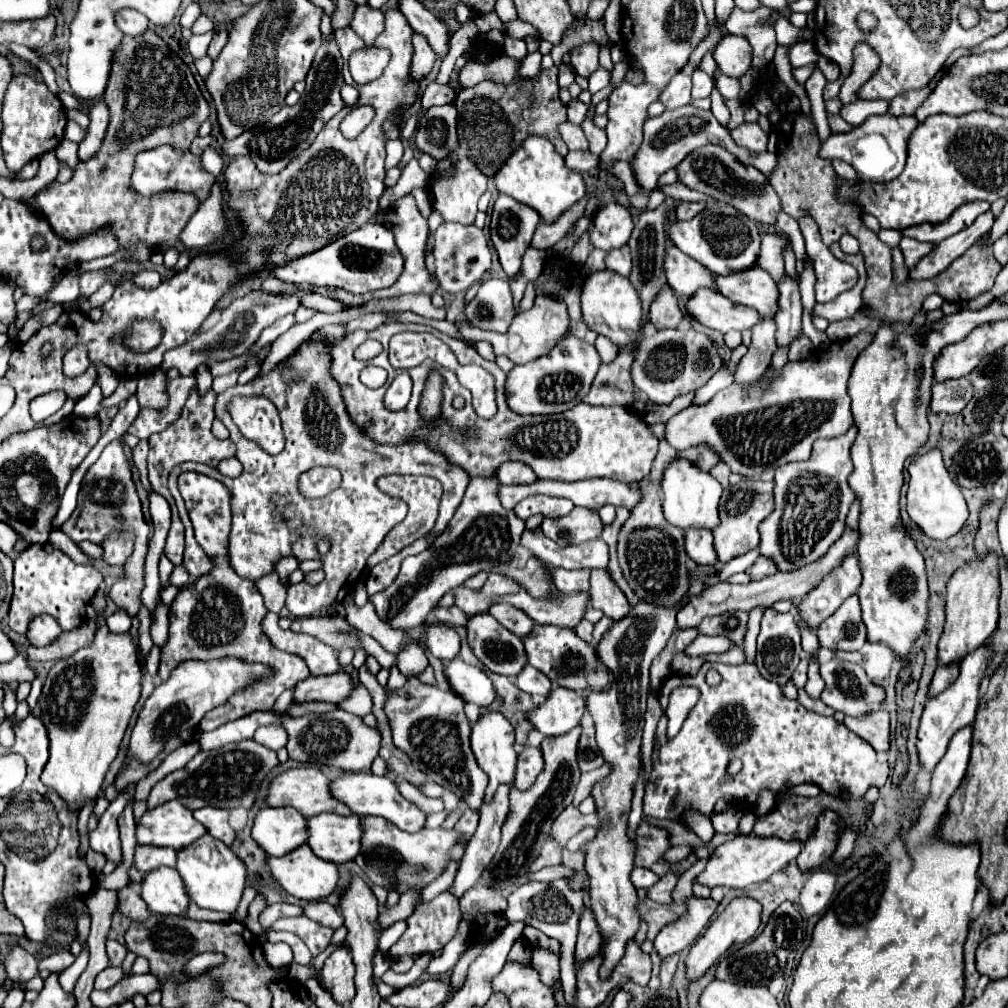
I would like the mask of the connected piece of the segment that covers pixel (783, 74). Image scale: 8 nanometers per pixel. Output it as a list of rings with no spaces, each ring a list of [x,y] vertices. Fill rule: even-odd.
[[[778,46],[775,51],[773,62],[775,63],[776,74],[789,91],[798,93],[798,97],[802,101],[802,111],[808,113],[810,111],[810,99],[808,99],[804,87],[796,83],[792,77],[792,66],[788,57],[788,49],[790,49],[789,46]]]

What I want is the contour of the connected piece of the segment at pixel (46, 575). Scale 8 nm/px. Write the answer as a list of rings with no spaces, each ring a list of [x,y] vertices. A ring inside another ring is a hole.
[[[50,543],[32,545],[14,557],[14,595],[8,611],[8,627],[26,633],[28,621],[36,613],[52,615],[62,631],[72,631],[86,623],[86,605],[92,601],[102,575],[92,565],[76,565]]]

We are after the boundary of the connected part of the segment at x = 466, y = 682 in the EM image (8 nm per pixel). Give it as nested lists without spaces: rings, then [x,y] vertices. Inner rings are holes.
[[[454,659],[452,663],[448,663],[446,675],[452,689],[478,707],[490,707],[496,699],[496,689],[488,675],[478,667],[464,663],[462,659]]]

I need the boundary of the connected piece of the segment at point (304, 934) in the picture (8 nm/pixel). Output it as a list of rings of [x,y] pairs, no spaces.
[[[304,915],[292,917],[292,919],[280,919],[280,921],[272,923],[272,929],[274,931],[290,931],[290,933],[298,935],[308,945],[312,955],[320,955],[330,945],[330,937],[334,933],[334,929],[324,927],[316,921],[310,921]]]

